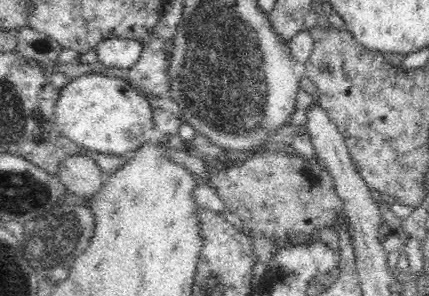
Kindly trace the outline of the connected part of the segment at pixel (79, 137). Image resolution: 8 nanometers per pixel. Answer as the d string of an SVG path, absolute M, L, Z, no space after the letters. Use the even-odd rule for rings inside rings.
M91 72L74 78L59 90L55 114L59 130L82 148L100 154L122 155L132 154L146 142L156 142L161 139L154 129L153 106L154 104L145 98L138 85L119 77L109 77Z

